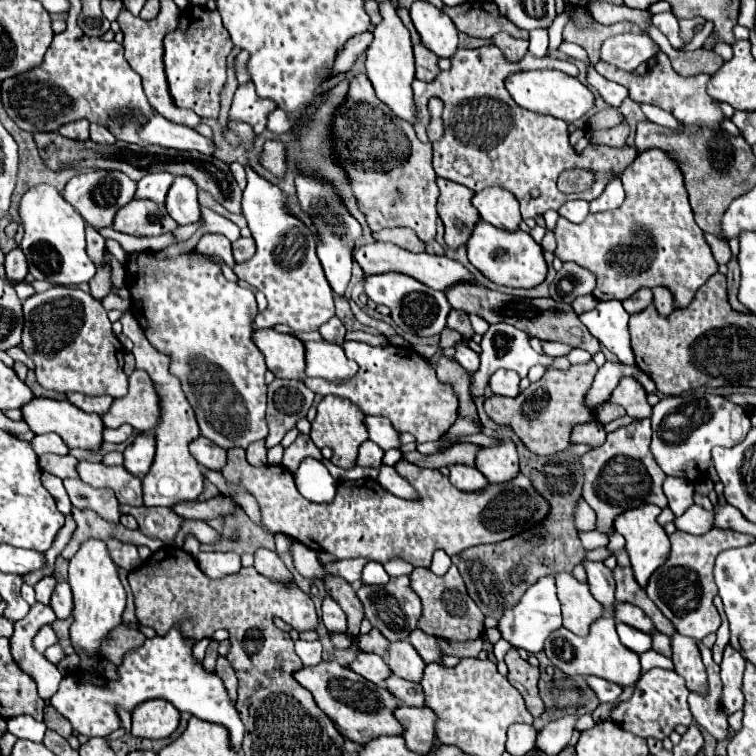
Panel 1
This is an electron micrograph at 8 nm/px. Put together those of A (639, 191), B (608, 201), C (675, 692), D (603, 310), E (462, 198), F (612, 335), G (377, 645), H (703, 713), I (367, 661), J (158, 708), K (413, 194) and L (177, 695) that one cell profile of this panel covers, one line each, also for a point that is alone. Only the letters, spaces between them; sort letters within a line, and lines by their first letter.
A
B
C
D F
E
G
H
I
J
K
L

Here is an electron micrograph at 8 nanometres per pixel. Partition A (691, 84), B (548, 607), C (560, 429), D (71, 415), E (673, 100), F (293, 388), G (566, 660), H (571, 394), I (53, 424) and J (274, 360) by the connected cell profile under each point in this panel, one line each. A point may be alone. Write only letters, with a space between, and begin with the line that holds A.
A E
B
C H
D I
F
G
J

